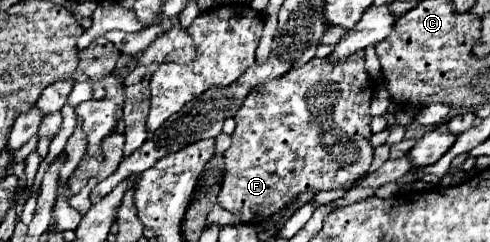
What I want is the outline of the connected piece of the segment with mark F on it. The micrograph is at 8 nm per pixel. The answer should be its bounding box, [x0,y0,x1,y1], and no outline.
[218,50,374,226]

